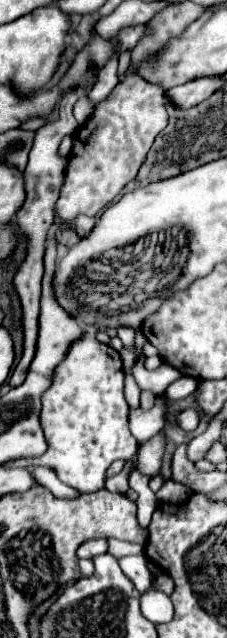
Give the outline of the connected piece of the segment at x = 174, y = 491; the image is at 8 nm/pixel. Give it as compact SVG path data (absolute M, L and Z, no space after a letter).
M166 480L166 482L162 484L162 488L156 492L158 502L170 500L170 502L178 504L178 500L186 500L186 496L190 496L190 490L188 490L184 484L178 484L178 482L174 482L174 480Z

